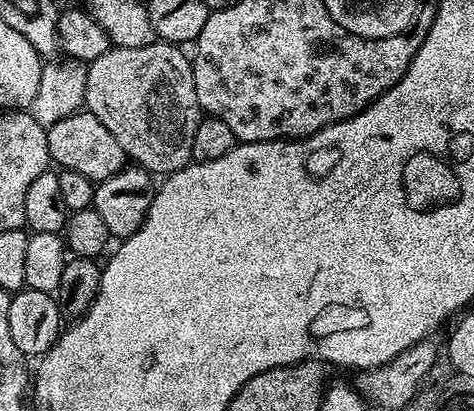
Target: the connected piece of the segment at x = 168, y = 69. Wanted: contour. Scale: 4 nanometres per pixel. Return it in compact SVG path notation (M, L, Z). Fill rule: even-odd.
M155 40L154 44L144 47L111 47L104 51L100 59L86 65L85 108L116 135L116 143L120 143L135 166L154 175L169 175L191 164L192 138L204 114L196 99L192 61L181 55L178 46Z

